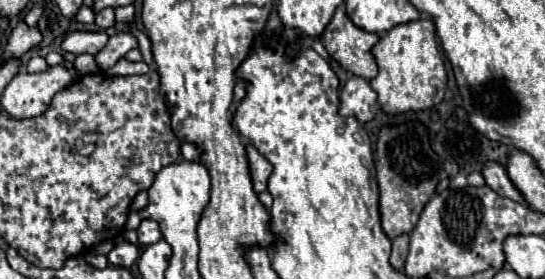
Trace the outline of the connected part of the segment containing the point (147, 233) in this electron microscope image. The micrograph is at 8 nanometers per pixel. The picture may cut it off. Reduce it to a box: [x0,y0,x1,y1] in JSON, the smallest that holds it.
[137,220,161,246]

